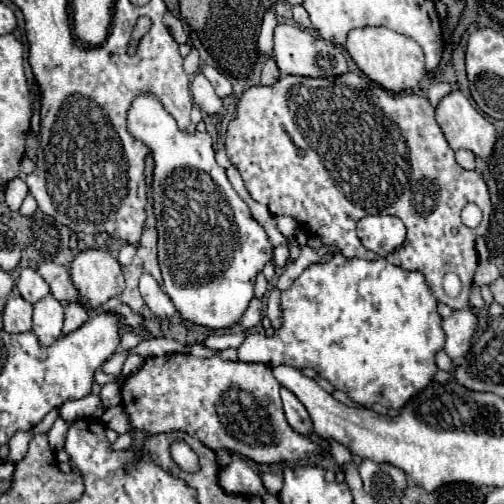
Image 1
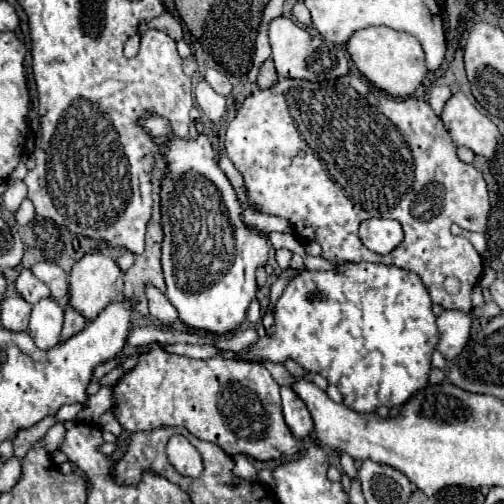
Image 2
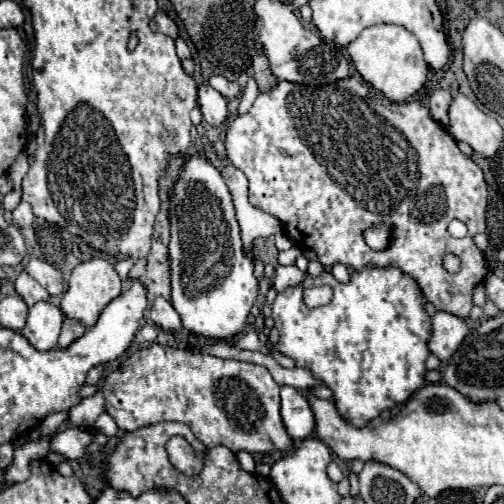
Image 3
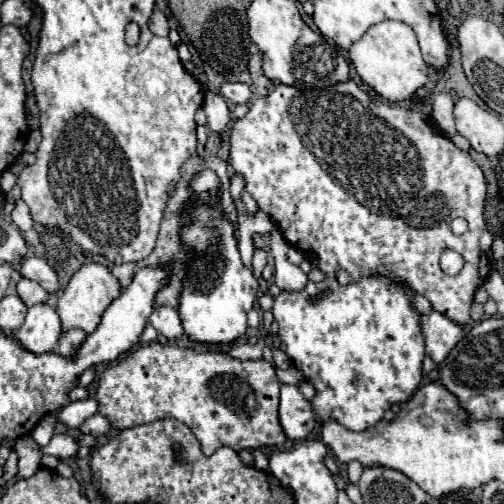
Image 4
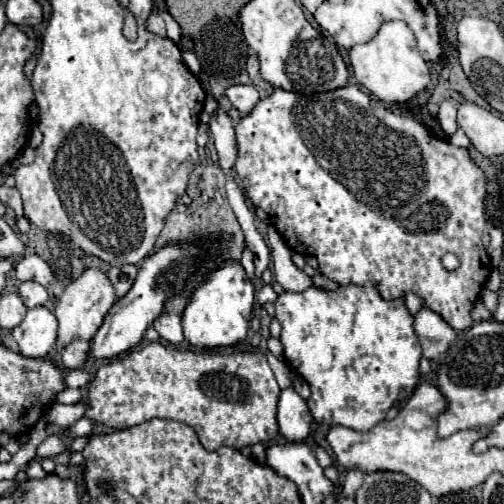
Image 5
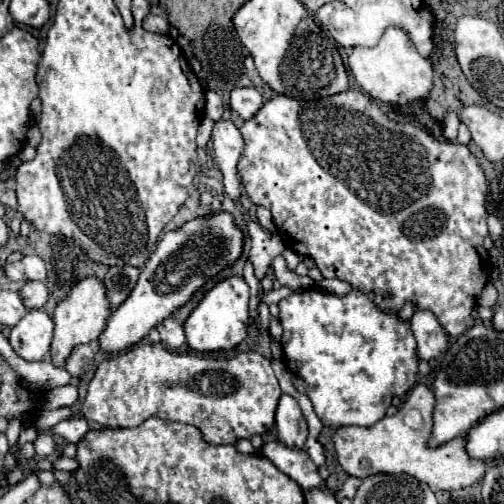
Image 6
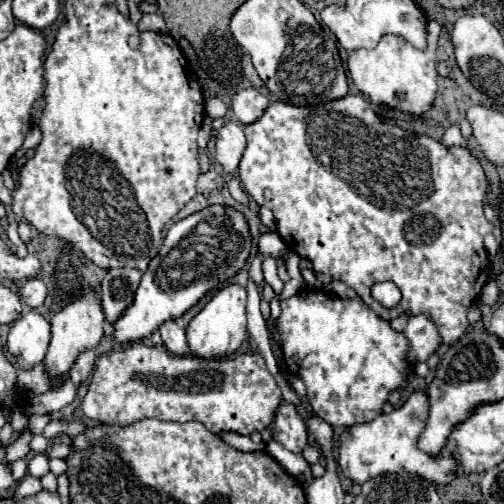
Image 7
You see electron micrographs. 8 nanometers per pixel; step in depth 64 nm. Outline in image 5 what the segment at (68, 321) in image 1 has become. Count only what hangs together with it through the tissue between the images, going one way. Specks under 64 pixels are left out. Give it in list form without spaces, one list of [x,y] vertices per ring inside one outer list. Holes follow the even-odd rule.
[[[74,340],[62,352],[62,362],[68,370],[86,368],[88,360],[90,360],[90,342],[84,342],[84,340]]]

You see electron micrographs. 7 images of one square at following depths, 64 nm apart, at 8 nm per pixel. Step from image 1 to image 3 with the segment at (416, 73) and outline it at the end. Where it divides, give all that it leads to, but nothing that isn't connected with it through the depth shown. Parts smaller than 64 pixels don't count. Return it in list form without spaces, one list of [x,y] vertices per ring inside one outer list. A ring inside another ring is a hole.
[[[376,24],[366,28],[354,42],[348,44],[348,54],[360,72],[360,76],[380,90],[392,102],[404,102],[408,96],[416,94],[428,74],[428,64],[424,62],[422,48],[412,32],[396,24]]]

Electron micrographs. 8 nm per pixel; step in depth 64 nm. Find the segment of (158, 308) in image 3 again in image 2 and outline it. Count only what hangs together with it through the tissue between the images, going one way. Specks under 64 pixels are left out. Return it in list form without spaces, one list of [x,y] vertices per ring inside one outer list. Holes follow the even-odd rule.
[[[148,286],[146,296],[148,296],[148,306],[150,306],[150,316],[152,318],[156,318],[158,322],[162,322],[166,326],[172,326],[178,320],[176,308],[170,304],[170,300],[158,288]]]

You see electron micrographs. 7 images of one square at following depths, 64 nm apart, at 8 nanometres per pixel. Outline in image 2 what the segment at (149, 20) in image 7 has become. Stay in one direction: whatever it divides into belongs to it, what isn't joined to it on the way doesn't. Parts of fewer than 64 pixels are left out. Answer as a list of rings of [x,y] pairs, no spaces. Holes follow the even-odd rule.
[[[162,12],[158,18],[154,18],[150,22],[150,28],[156,28],[156,30],[166,32],[176,42],[182,40],[182,26],[180,26],[180,22],[174,16],[170,16],[168,12]]]

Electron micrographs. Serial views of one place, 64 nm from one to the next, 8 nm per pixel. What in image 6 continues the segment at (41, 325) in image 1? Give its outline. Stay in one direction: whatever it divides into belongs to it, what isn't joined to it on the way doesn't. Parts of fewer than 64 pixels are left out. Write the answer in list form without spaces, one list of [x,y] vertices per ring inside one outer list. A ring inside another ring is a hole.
[[[28,310],[28,314],[12,328],[8,342],[20,358],[28,362],[42,360],[50,350],[52,332],[52,318],[44,310]]]

